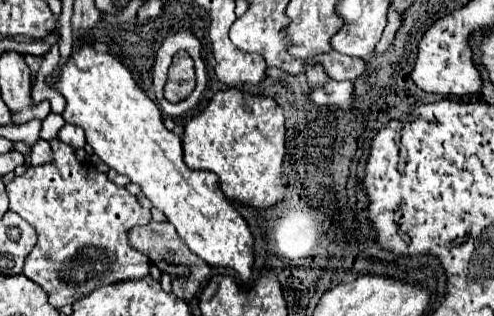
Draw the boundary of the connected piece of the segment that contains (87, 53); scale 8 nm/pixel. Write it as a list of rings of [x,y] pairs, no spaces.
[[[80,42],[76,48],[72,48],[70,58],[58,68],[52,88],[66,100],[62,118],[68,124],[84,128],[86,142],[92,146],[94,154],[106,166],[114,168],[118,174],[124,174],[130,178],[130,182],[138,184],[142,188],[142,194],[152,202],[152,206],[164,212],[168,222],[174,224],[178,236],[196,256],[200,256],[212,268],[224,268],[228,272],[234,270],[242,284],[250,282],[254,268],[254,236],[248,222],[228,202],[216,174],[206,170],[192,170],[184,164],[182,140],[174,132],[166,130],[166,126],[162,124],[160,108],[154,104],[152,98],[146,96],[146,92],[132,78],[130,70],[118,58],[110,53],[96,52],[88,42]]]

